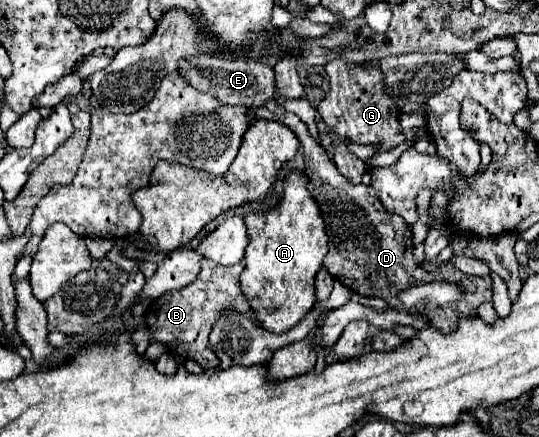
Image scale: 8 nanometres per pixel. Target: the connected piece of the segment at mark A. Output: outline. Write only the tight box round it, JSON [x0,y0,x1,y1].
[240,170,328,334]

